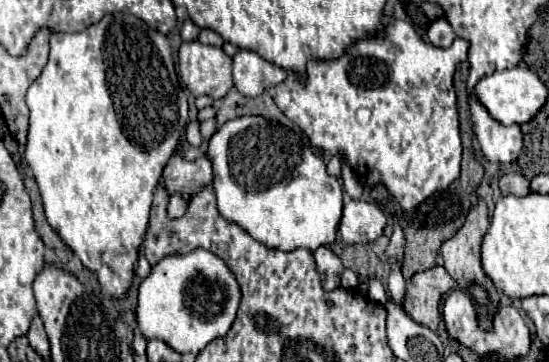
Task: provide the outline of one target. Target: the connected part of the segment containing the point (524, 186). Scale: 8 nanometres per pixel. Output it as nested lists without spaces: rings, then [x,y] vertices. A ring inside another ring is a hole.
[[[504,174],[500,178],[500,192],[502,194],[514,194],[514,196],[524,196],[530,194],[528,180],[522,174]]]

